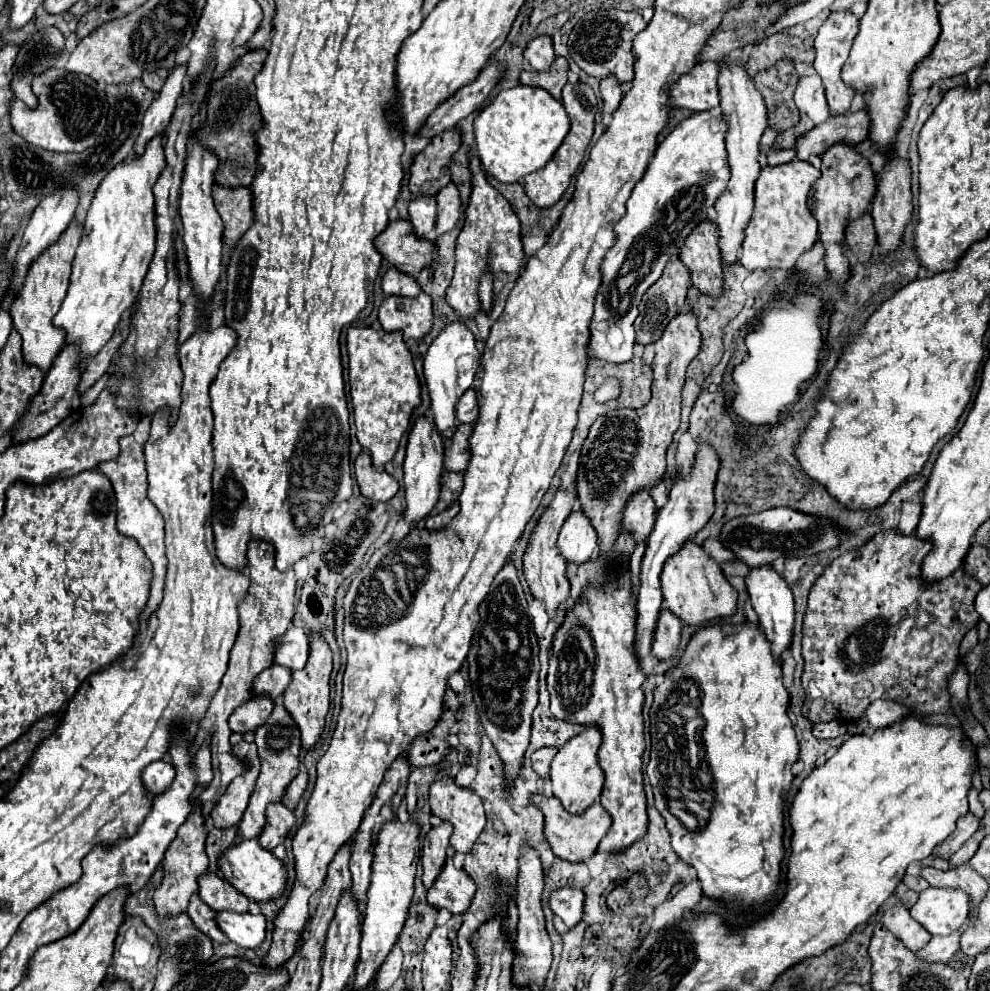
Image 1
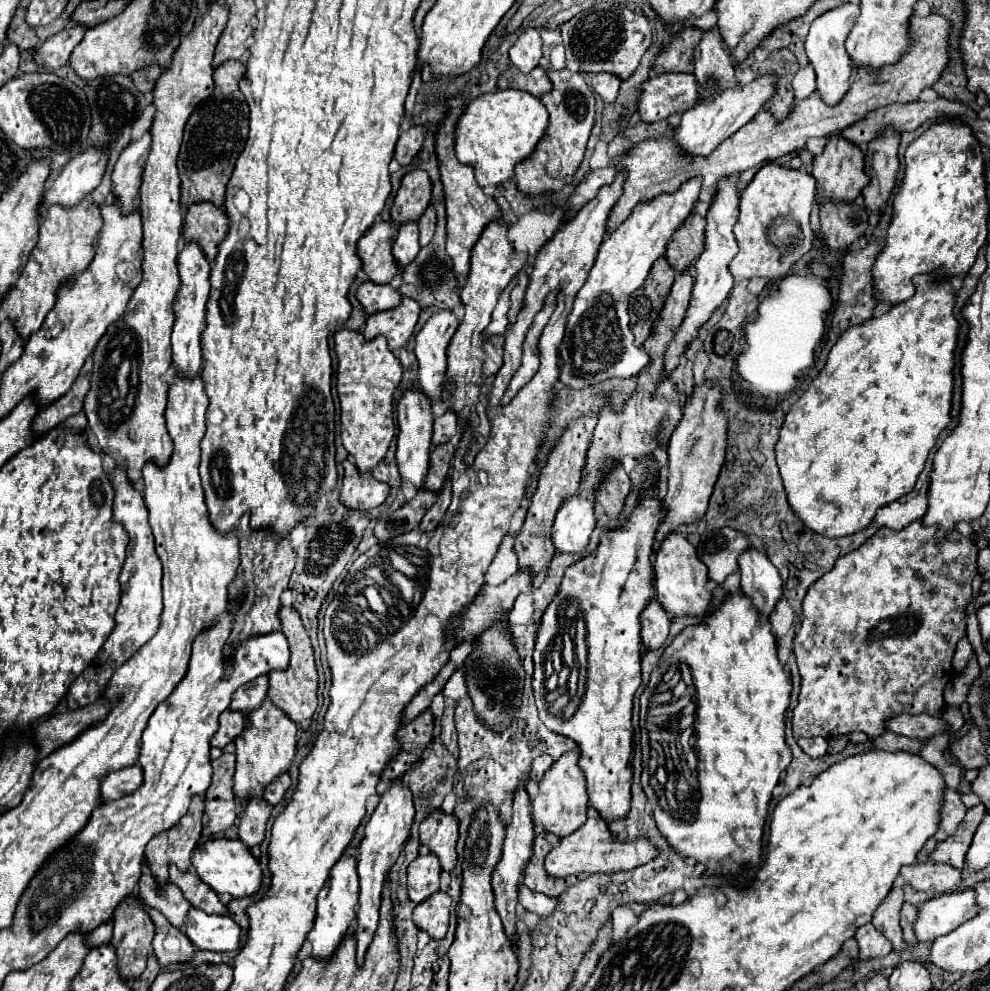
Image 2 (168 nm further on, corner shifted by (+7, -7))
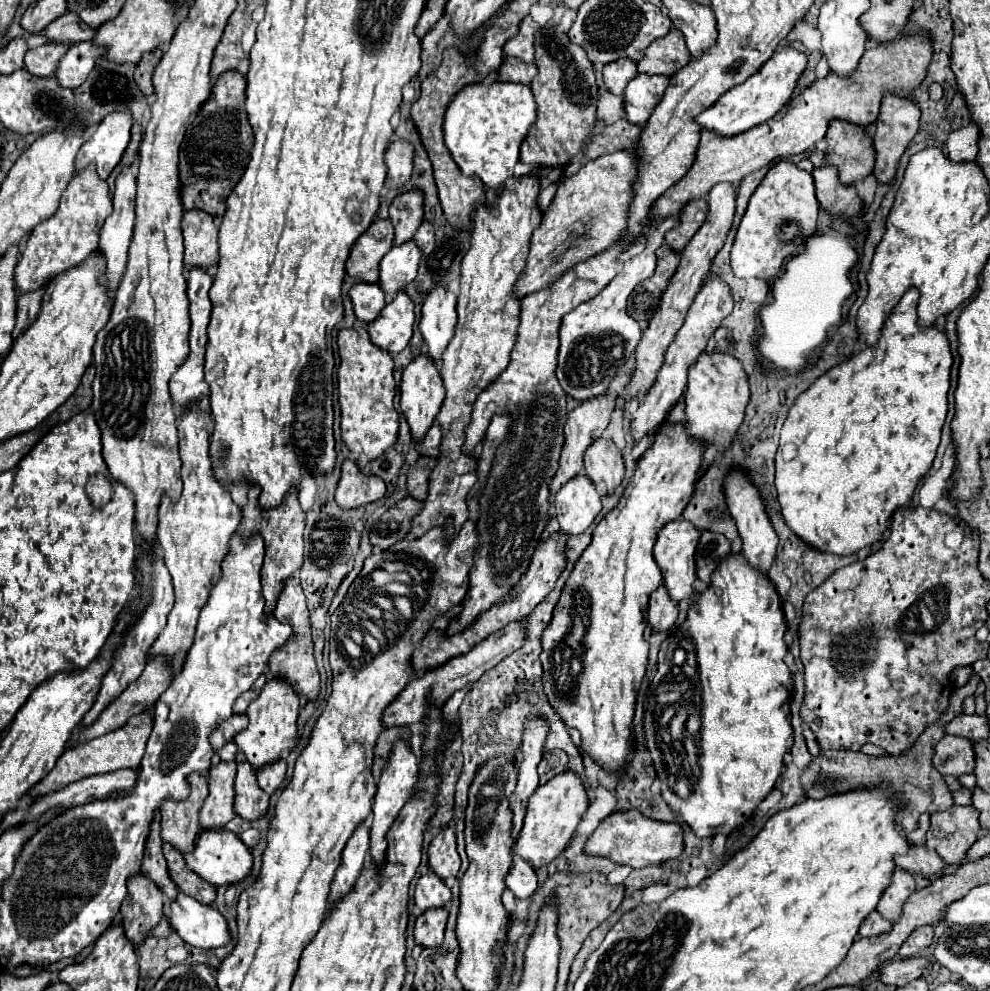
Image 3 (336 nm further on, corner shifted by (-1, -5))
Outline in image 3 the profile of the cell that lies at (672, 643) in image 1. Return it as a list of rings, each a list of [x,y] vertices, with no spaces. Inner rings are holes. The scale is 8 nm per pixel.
[[[658,587],[650,595],[650,603],[648,603],[648,623],[650,623],[652,631],[654,633],[670,631],[676,623],[676,617],[678,617],[676,603],[668,597],[664,587]]]

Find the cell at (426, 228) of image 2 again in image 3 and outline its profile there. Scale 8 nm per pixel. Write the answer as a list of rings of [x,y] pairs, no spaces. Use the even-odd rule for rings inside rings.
[[[424,221],[414,235],[414,241],[422,249],[422,253],[428,255],[434,249],[434,225],[430,221]]]

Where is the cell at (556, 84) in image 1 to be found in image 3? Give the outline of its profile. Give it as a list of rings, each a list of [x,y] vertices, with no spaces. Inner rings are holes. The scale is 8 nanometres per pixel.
[[[506,57],[498,69],[498,81],[508,81],[508,83],[530,85],[530,81],[536,75],[538,75],[538,67],[534,63],[524,63],[516,57]]]

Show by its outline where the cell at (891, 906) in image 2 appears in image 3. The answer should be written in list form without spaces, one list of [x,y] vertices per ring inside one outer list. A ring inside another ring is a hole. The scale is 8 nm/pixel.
[[[902,869],[894,871],[892,883],[890,887],[884,891],[880,903],[878,903],[878,913],[882,913],[882,917],[890,919],[890,921],[898,921],[898,917],[902,915],[902,905],[906,903],[906,899],[910,897],[910,893],[916,889],[914,885],[914,877]]]

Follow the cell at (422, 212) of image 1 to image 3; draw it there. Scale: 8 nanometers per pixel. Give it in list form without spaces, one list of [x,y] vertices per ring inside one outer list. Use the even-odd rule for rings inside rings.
[[[414,241],[394,245],[390,253],[384,255],[380,263],[380,285],[386,291],[388,297],[394,297],[398,291],[402,291],[410,281],[414,281],[418,263],[420,263],[422,251]]]

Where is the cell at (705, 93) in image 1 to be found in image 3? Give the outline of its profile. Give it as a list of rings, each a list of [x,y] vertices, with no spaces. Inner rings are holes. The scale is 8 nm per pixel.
[[[636,75],[626,91],[626,119],[634,125],[646,125],[650,119],[650,111],[654,111],[656,103],[662,99],[666,87],[670,85],[670,77],[658,77],[658,75]]]

